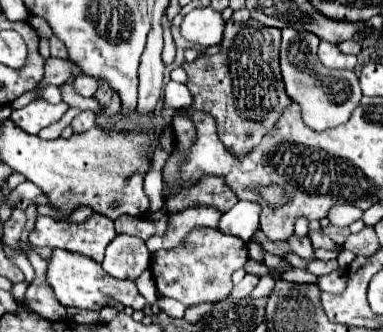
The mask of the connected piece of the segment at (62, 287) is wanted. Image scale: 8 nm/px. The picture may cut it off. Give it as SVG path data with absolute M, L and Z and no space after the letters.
M54 250L52 258L48 260L48 282L54 288L54 294L62 306L74 306L82 310L100 310L110 304L110 300L130 306L134 310L144 310L146 300L138 292L136 284L132 280L118 280L108 276L102 266L94 260L88 260L86 256L76 256L74 252Z

